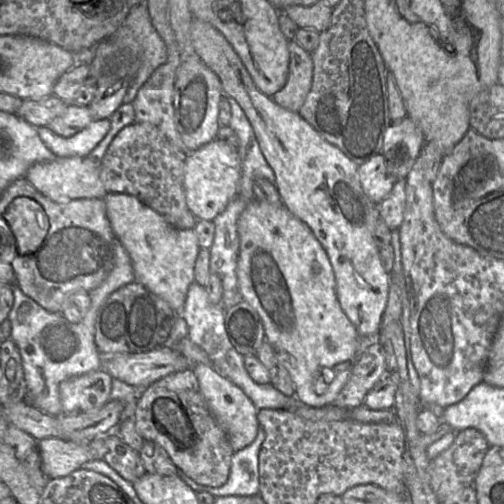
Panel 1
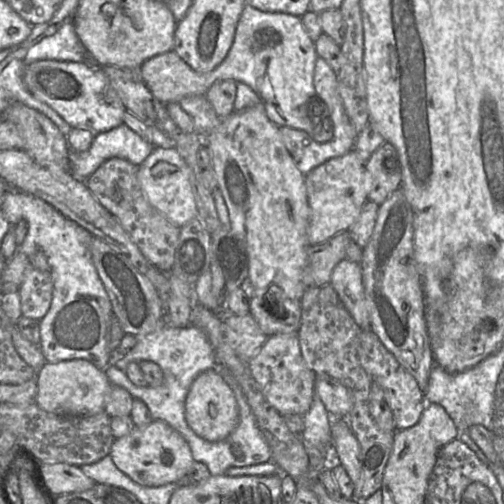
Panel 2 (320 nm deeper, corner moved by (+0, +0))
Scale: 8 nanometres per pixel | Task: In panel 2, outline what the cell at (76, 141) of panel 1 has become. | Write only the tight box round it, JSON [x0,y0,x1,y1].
[69,123,154,181]

